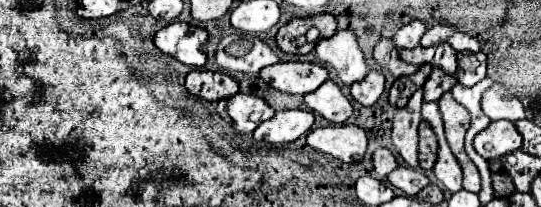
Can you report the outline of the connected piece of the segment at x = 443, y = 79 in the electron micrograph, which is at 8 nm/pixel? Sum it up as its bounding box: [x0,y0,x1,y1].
[422,67,458,101]

